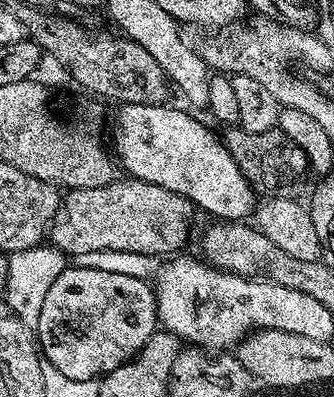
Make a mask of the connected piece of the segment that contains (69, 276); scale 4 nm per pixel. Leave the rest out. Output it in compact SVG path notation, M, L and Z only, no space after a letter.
M68 267L45 295L37 344L46 364L74 381L93 381L130 361L159 325L154 288L146 280L116 272Z

